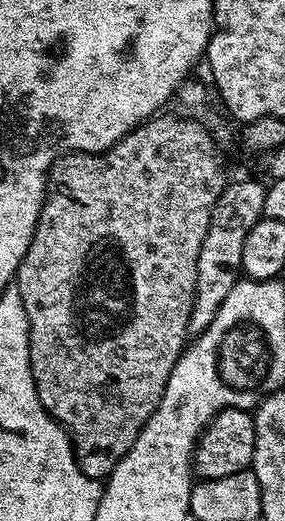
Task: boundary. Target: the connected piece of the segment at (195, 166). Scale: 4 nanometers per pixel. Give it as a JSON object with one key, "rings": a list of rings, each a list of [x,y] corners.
{"rings":[[[159,114],[134,129],[120,142],[103,152],[67,152],[61,156],[46,174],[46,197],[40,210],[40,218],[34,227],[32,242],[18,267],[16,287],[20,302],[24,302],[24,314],[28,314],[30,327],[30,369],[36,382],[36,394],[48,410],[70,434],[74,457],[88,474],[88,478],[105,481],[110,472],[128,454],[132,442],[140,434],[144,422],[156,410],[166,389],[168,378],[182,357],[188,343],[190,315],[196,290],[196,262],[200,262],[200,246],[204,246],[204,234],[208,234],[208,222],[212,222],[212,206],[228,183],[226,164],[218,153],[218,144],[210,132],[198,120],[173,120],[167,114]]]}

